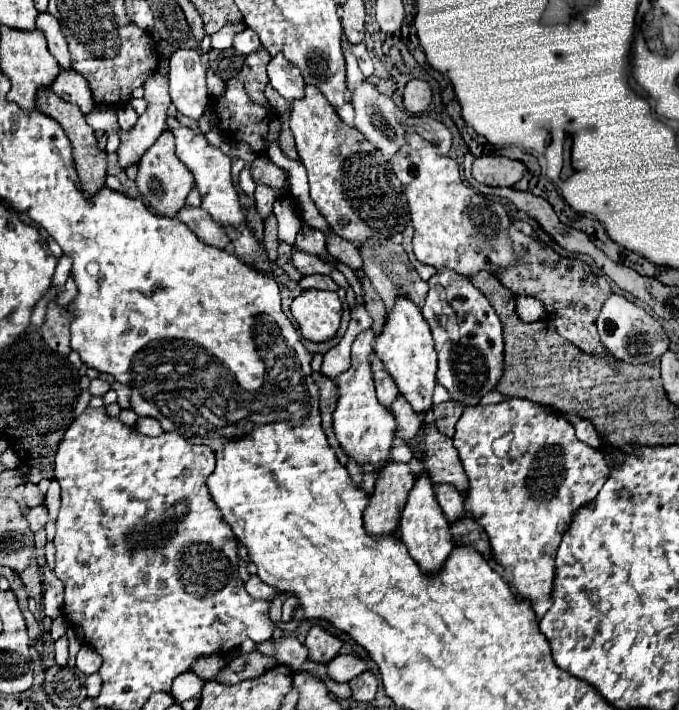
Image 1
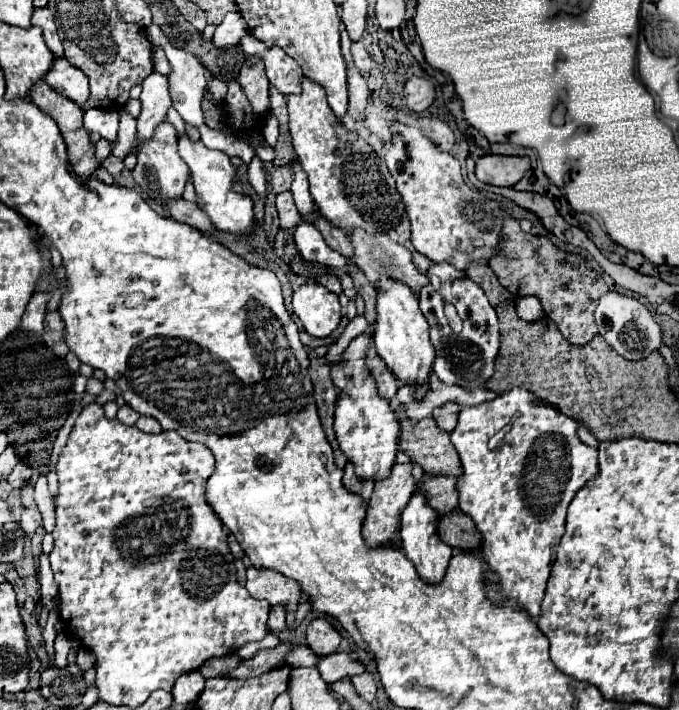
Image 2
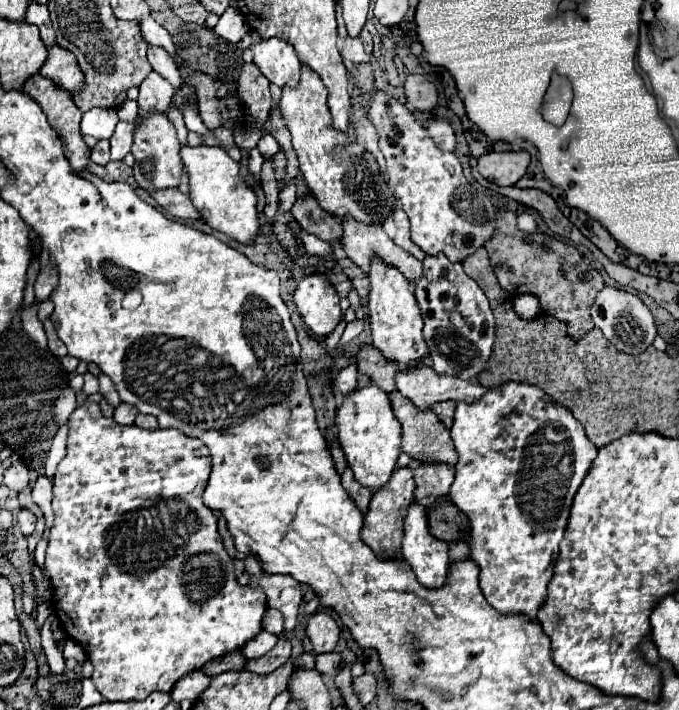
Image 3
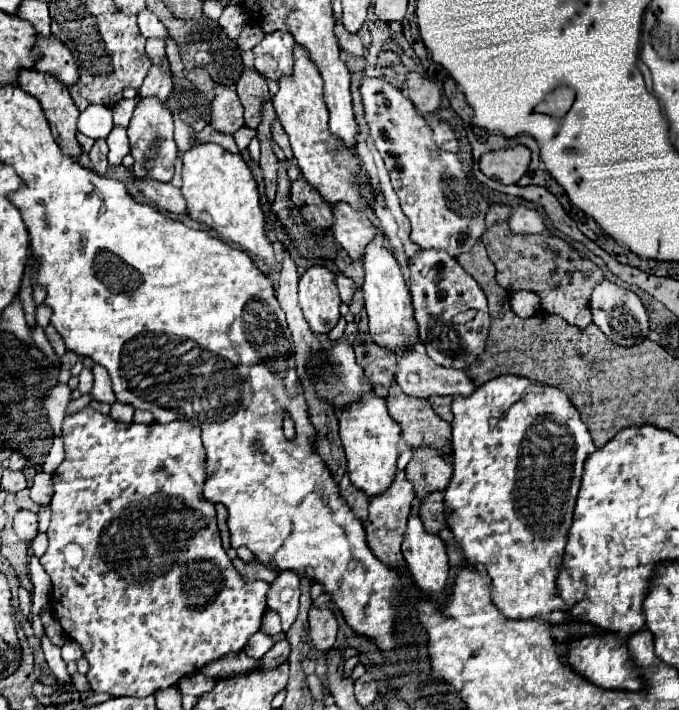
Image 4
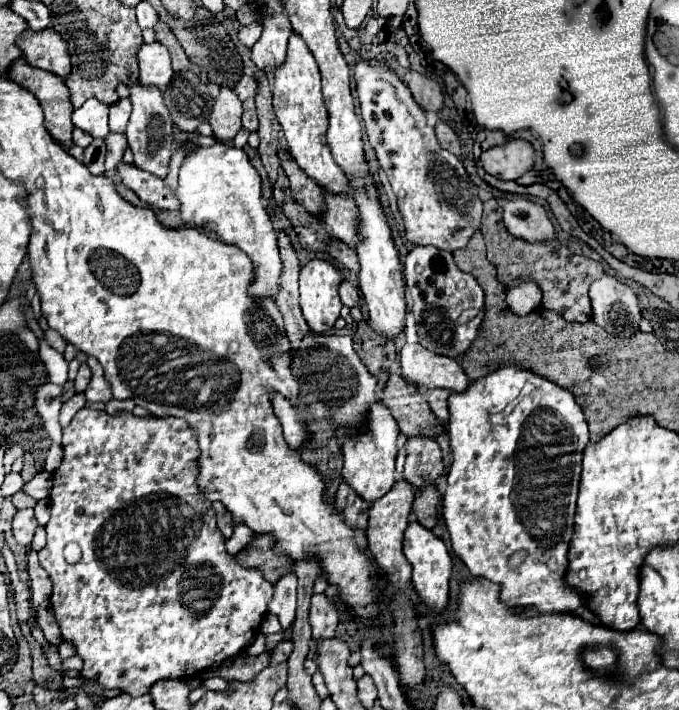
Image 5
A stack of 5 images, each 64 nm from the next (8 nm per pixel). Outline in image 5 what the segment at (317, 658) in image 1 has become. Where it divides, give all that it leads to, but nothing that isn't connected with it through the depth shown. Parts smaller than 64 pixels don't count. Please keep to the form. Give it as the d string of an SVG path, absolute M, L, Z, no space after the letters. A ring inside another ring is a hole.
M324 594L312 596L310 624L312 624L312 638L316 642L326 640L326 638L334 638L334 632L338 626L338 610Z

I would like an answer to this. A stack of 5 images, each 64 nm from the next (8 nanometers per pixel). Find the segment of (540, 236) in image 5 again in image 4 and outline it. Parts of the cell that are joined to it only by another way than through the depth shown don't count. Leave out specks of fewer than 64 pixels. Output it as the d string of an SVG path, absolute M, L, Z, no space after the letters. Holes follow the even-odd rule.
M516 206L512 210L510 228L516 234L542 234L542 232L546 232L542 216L536 210L526 208L526 206Z

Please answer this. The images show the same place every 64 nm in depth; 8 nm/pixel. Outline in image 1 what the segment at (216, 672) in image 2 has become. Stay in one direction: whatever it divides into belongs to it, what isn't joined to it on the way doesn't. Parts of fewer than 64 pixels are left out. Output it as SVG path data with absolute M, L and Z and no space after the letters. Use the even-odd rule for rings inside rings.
M202 656L194 662L194 666L190 666L190 670L200 676L202 680L208 680L208 678L214 678L214 674L224 666L222 658L220 656Z

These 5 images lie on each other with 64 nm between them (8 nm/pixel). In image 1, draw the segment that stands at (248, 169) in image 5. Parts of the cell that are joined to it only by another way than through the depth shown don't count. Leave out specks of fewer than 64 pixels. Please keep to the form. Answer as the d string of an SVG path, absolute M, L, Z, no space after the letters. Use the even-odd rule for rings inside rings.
M168 116L168 130L176 136L176 156L180 158L180 162L194 174L196 180L196 188L202 196L202 208L222 226L228 224L244 224L244 216L246 212L240 212L240 200L238 200L238 192L234 190L232 184L232 174L230 174L230 156L224 154L222 150L214 148L212 144L208 144L204 134L196 134L192 132L188 126L182 126L176 118Z

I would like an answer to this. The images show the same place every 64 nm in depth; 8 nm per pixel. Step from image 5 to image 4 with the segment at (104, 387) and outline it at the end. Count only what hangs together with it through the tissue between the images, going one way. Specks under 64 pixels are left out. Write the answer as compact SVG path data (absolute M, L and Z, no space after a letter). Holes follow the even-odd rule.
M96 364L92 372L94 372L94 388L92 388L94 400L106 402L106 404L114 404L116 396L112 392L112 382L110 382L110 376L106 374L106 368Z

